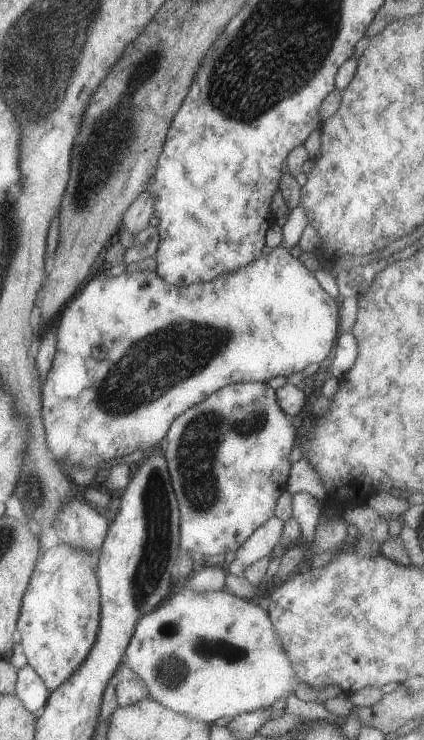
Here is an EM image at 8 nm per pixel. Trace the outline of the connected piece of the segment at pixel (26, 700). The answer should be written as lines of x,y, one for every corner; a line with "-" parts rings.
30,664
17,669
17,680
14,694
26,706
28,712
36,714
40,708
46,706
51,690
46,688
44,681

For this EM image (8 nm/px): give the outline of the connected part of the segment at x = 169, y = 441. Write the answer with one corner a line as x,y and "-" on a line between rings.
263,382
229,384
180,414
168,429
163,453
180,512
180,551
192,557
236,552
250,535
275,515
276,503
287,490
290,452
298,446
299,429
284,414
276,392

